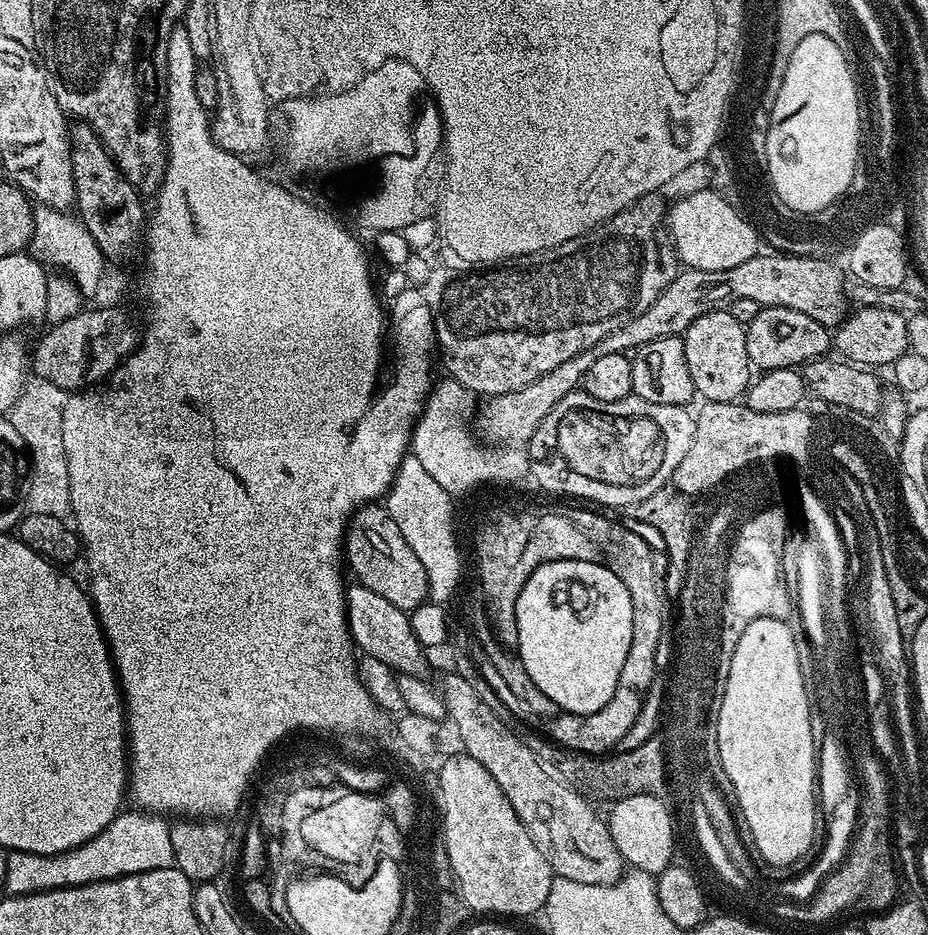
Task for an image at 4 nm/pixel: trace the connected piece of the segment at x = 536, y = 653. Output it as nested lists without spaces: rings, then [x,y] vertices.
[[[596,560],[546,561],[545,564],[538,565],[534,572],[530,574],[529,581],[523,586],[522,592],[518,596],[516,610],[518,624],[516,648],[518,649],[521,662],[526,666],[526,674],[530,674],[530,678],[534,678],[534,686],[538,686],[538,690],[542,690],[542,694],[546,694],[546,698],[553,700],[556,703],[557,709],[572,712],[574,715],[590,715],[607,704],[614,695],[619,674],[622,672],[622,666],[626,660],[627,652],[630,650],[631,640],[634,635],[632,627],[635,626],[636,620],[638,620],[638,613],[632,609],[630,590],[626,590],[622,578],[618,578],[618,574],[613,572],[607,563],[597,562]]]

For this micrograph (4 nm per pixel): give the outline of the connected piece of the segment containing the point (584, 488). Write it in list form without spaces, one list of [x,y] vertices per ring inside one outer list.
[[[577,390],[566,394],[566,398],[562,398],[562,402],[558,402],[558,406],[554,406],[554,410],[550,410],[550,414],[546,414],[546,418],[542,418],[542,422],[538,426],[538,430],[528,441],[526,451],[528,451],[528,460],[532,463],[532,476],[545,488],[548,492],[557,492],[560,496],[577,496],[580,500],[593,500],[596,504],[605,504],[608,508],[627,509],[628,505],[634,502],[642,502],[642,498],[650,498],[650,494],[654,494],[659,488],[665,487],[671,481],[674,470],[678,470],[678,462],[682,462],[682,458],[686,458],[686,450],[682,450],[682,446],[690,446],[690,444],[676,444],[676,438],[694,438],[694,430],[696,429],[696,421],[693,413],[689,411],[685,405],[675,404],[674,406],[666,406],[665,404],[655,404],[654,402],[646,402],[640,396],[636,395],[636,412],[640,414],[652,414],[652,418],[662,426],[662,430],[666,430],[666,456],[664,462],[666,466],[660,468],[660,472],[656,474],[656,478],[652,478],[646,486],[638,486],[638,488],[614,488],[614,486],[606,486],[606,484],[598,484],[592,482],[588,478],[582,478],[574,472],[570,472],[562,460],[552,454],[550,446],[554,444],[552,440],[552,418],[562,416],[568,408],[572,408],[576,402],[592,402],[592,395],[583,390]]]

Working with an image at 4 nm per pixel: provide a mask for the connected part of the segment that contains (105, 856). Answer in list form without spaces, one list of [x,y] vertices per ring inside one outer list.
[[[121,811],[120,815],[112,819],[110,826],[102,830],[102,834],[62,854],[43,856],[29,852],[9,851],[6,866],[7,891],[13,896],[29,896],[31,892],[77,888],[130,874],[142,874],[146,870],[173,867],[175,850],[171,845],[169,821],[151,812],[131,811]]]

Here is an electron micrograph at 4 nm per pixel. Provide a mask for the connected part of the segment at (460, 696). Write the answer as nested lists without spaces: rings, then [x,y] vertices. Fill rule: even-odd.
[[[454,670],[449,672],[438,685],[438,692],[444,699],[447,719],[452,719],[460,735],[460,744],[464,747],[461,749],[470,758],[482,762],[490,778],[498,782],[502,794],[506,794],[510,806],[514,806],[514,814],[518,814],[534,846],[542,850],[542,858],[546,858],[553,873],[559,879],[579,884],[618,882],[626,865],[601,813],[596,813],[589,801],[543,764],[515,731],[506,729],[502,715],[478,696],[466,678]]]

